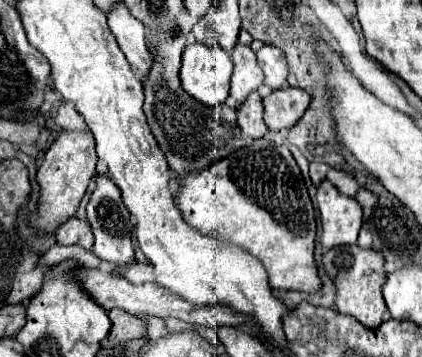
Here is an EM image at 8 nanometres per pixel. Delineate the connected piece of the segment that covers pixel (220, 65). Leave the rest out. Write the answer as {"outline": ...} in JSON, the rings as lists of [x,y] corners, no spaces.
{"outline":[[[202,42],[188,44],[182,54],[182,68],[180,68],[180,80],[182,88],[190,92],[198,102],[216,108],[228,98],[228,88],[230,88],[230,76],[232,76],[232,60],[230,56],[218,48],[218,46],[208,46]]]}

